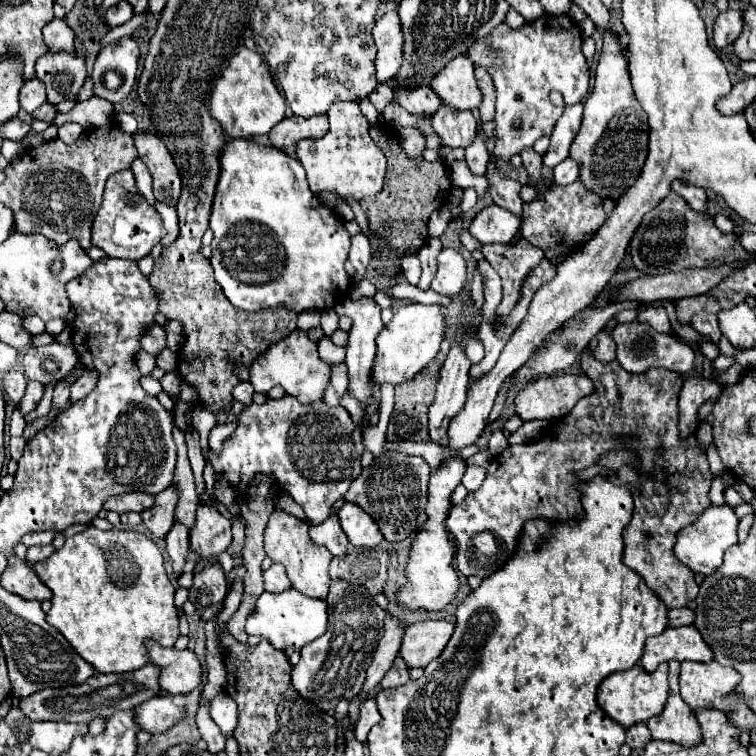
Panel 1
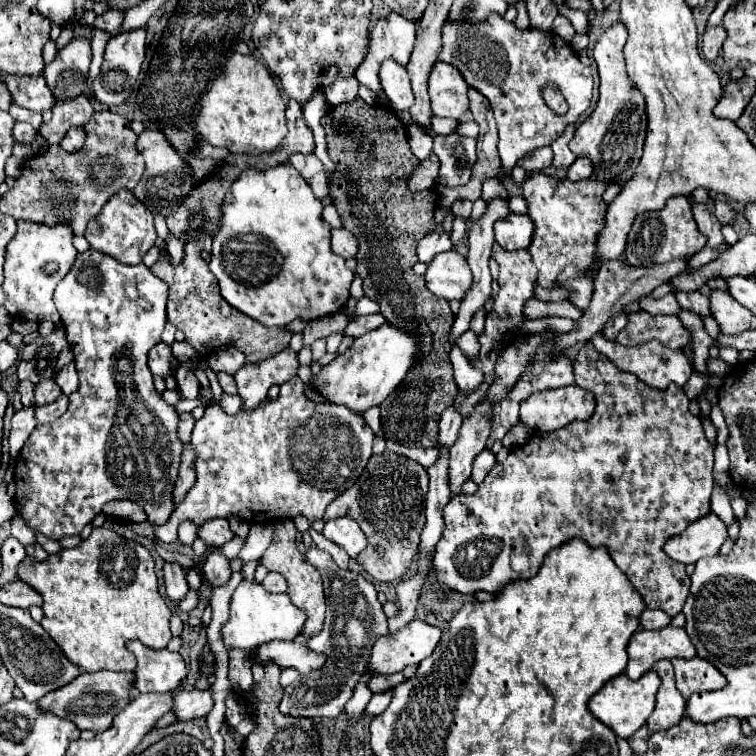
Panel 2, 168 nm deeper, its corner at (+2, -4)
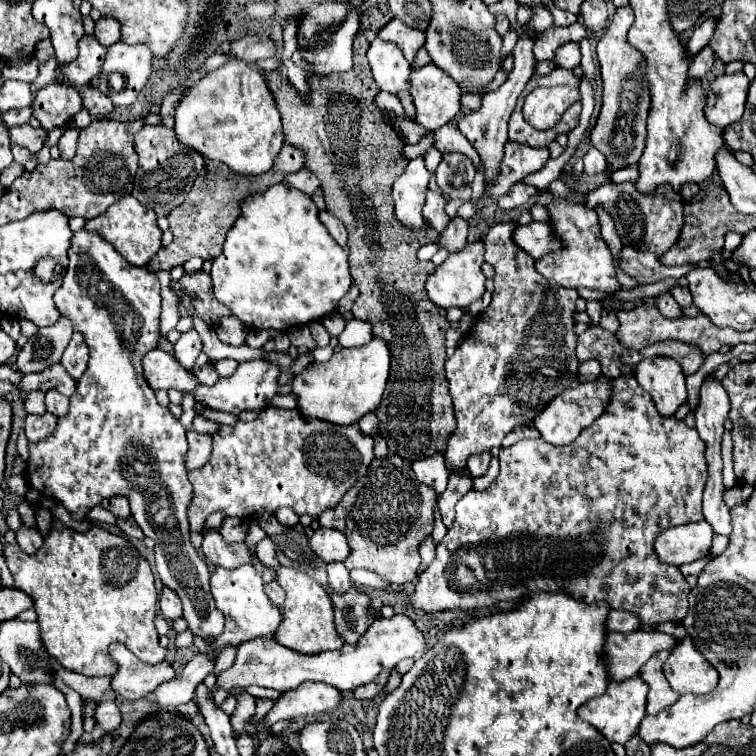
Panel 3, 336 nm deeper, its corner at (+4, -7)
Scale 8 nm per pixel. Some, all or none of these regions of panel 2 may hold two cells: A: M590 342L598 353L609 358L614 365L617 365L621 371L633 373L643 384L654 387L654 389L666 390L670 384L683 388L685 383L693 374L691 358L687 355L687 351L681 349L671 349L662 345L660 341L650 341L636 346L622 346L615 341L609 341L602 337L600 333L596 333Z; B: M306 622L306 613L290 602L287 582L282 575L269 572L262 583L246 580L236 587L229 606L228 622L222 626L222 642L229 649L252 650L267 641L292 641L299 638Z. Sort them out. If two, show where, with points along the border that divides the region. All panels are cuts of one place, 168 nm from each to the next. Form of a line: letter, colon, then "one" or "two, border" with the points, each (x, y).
A: one
B: two, border (261, 585), (270, 592), (286, 594)

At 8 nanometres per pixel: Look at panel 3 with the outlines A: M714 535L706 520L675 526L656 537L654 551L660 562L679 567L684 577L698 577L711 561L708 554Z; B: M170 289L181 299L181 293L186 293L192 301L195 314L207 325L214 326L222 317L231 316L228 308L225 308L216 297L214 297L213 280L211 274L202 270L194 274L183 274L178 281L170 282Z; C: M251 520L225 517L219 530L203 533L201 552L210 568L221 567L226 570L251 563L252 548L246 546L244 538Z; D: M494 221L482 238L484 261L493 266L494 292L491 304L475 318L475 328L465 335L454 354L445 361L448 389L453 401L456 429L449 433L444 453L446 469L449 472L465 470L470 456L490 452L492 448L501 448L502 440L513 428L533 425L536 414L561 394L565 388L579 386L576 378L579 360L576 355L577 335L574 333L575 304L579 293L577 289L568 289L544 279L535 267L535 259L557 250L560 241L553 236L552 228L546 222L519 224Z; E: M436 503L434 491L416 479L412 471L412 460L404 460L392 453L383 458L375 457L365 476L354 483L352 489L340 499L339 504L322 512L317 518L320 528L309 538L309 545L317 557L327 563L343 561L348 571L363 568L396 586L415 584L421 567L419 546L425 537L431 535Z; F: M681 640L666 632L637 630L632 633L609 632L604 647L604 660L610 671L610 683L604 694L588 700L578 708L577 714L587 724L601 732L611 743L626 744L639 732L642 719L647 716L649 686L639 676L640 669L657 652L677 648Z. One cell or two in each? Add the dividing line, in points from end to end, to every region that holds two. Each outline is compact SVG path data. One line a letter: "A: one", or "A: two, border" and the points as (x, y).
A: two, border (707, 555), (692, 561), (678, 566)
B: one
C: two, border (219, 530), (221, 538), (227, 543), (243, 541)
D: two, border (517, 223), (512, 230), (511, 241), (534, 259)
E: two, border (320, 527), (333, 527), (340, 530), (347, 537), (350, 550), (343, 561)
F: two, border (638, 675), (621, 681), (610, 679)

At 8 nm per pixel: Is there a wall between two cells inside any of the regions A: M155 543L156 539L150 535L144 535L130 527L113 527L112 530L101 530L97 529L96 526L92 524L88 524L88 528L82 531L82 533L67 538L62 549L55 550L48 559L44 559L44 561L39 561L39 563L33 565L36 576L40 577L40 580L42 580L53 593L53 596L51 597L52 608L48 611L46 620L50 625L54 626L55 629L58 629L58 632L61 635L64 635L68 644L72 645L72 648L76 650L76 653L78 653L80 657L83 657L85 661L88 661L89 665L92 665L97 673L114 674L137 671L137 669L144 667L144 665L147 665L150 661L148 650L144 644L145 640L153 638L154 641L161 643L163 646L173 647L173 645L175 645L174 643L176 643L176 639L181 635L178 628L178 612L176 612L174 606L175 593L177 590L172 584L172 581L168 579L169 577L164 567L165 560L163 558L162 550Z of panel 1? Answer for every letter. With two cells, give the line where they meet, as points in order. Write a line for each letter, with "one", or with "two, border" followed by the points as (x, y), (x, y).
A: one

